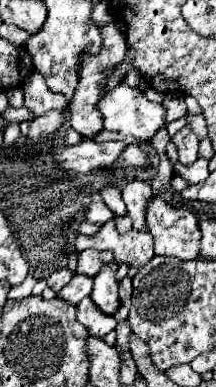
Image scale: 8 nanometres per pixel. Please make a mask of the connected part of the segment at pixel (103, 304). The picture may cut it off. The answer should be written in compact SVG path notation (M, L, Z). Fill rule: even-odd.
M109 262L95 276L95 286L93 286L93 292L91 292L91 300L105 314L113 314L113 310L117 310L117 278L115 278L117 266L119 266L117 262Z

